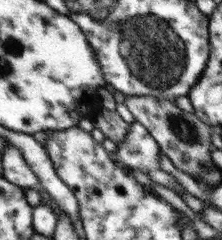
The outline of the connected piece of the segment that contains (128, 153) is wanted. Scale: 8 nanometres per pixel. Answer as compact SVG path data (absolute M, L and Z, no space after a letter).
M135 121L130 124L126 140L120 143L117 152L113 152L112 159L118 164L124 163L129 170L149 171L160 169L159 145L149 130Z

